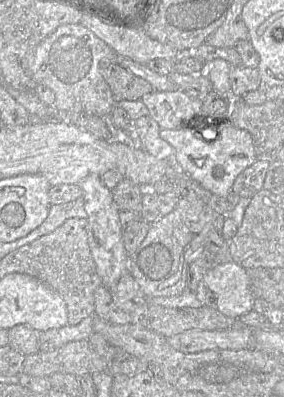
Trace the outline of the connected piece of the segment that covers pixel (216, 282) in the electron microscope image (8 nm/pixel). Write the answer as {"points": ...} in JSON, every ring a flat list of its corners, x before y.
{"points":[[234,261,209,270,203,282,215,294,216,308,225,316,238,319,253,310,247,269]]}

